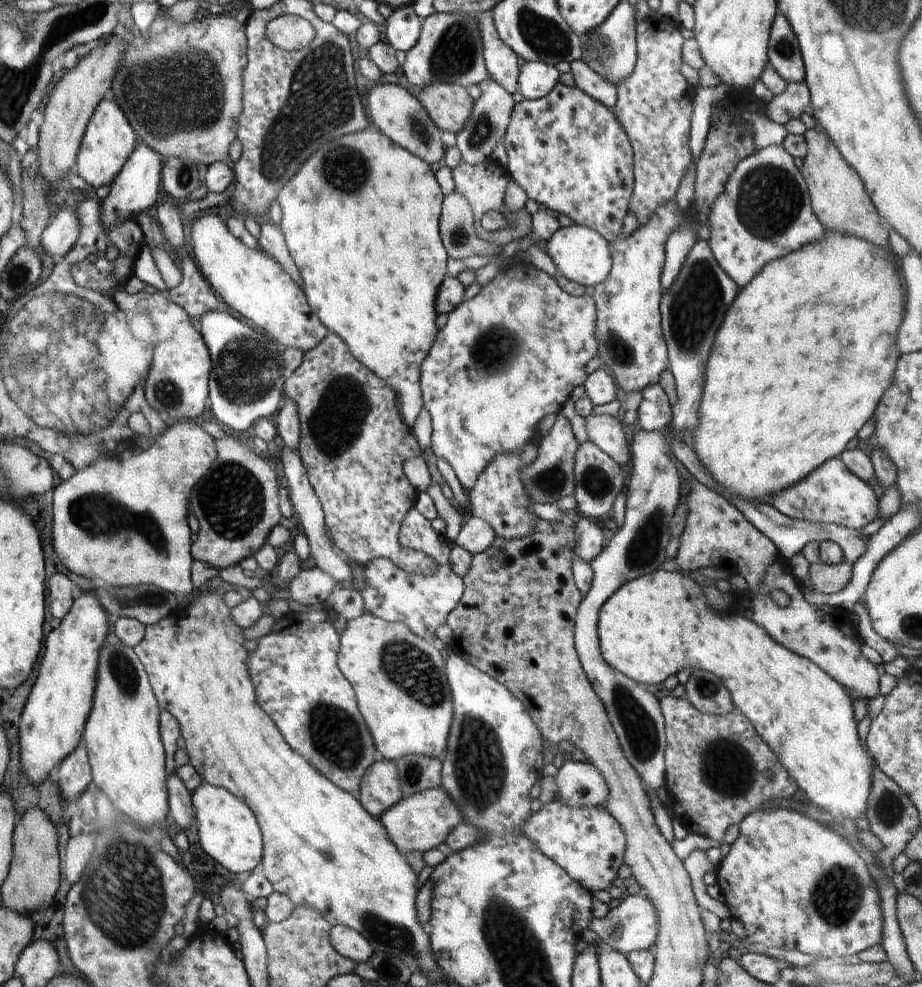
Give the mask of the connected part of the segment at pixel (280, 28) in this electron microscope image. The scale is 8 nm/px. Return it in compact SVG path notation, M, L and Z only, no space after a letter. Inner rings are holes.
M282 15L278 18L272 19L267 24L267 39L276 47L281 46L286 54L292 54L306 48L313 38L316 38L314 27L301 16L296 15Z

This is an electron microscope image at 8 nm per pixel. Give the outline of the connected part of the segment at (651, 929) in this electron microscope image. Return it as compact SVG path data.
M643 893L639 895L628 896L620 901L620 904L608 911L604 918L592 918L590 929L598 934L609 947L614 948L623 955L630 954L634 950L652 949L658 936L658 918L656 918L656 908L650 902L650 898Z

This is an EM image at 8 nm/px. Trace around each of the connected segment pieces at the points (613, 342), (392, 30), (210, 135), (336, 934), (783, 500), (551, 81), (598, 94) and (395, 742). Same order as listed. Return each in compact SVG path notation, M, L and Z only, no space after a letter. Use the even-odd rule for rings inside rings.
M675 200L666 202L656 210L656 214L652 214L646 226L638 226L630 236L620 234L614 242L608 244L613 265L606 280L596 284L593 295L596 306L596 342L600 344L598 358L602 360L602 365L609 374L614 376L624 395L634 391L642 392L646 386L660 382L660 376L669 368L667 344L661 331L659 310L662 294L661 274L662 264L665 262L665 242L680 226L688 226L692 223L686 222L682 213Z
M400 7L385 20L383 37L395 50L407 52L419 38L422 19L416 15L412 7Z
M160 6L148 32L146 44L141 41L125 42L127 52L111 86L114 102L123 109L136 134L140 134L141 142L155 150L163 160L188 158L206 166L225 160L232 142L237 138L238 121L243 109L242 75L247 61L245 24L234 17L221 15L217 18L192 18L188 24L178 24L168 16L166 7Z
M344 925L331 926L329 937L334 950L340 956L356 963L366 963L374 951L374 946L362 934Z
M840 457L827 460L808 474L804 480L788 486L780 494L768 498L767 503L778 509L780 514L796 520L835 524L845 526L850 530L864 528L866 524L876 519L878 514L878 496L867 482L862 482L858 476L840 460Z
M525 62L519 69L518 91L526 100L548 94L558 83L560 73L546 62Z
M571 62L571 72L574 76L575 86L588 96L595 98L600 104L604 104L611 111L616 106L617 86L612 86L608 80L604 80L598 72L594 72L585 62Z
M368 612L347 622L346 629L340 634L337 665L356 692L360 712L370 728L379 758L395 762L403 756L416 754L440 759L448 744L453 712L444 663L437 642L416 636L402 622L386 622Z

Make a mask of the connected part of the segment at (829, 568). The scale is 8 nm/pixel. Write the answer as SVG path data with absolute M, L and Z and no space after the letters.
M821 561L810 564L808 578L814 586L814 592L819 592L825 597L840 592L852 578L852 568L848 562L840 564L826 564Z

